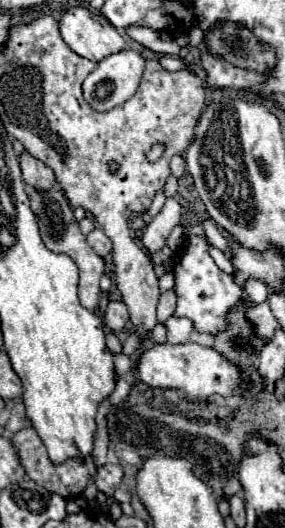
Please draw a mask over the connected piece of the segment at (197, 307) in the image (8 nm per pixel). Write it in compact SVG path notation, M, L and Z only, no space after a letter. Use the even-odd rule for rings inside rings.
M189 235L185 245L187 251L177 255L173 265L173 275L175 275L173 291L177 295L175 317L191 319L197 333L217 335L219 331L225 331L229 327L227 313L239 303L243 303L243 287L237 287L237 283L233 283L233 277L215 265L205 237Z

